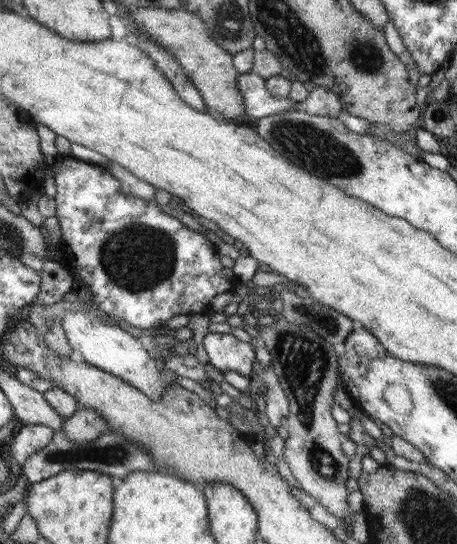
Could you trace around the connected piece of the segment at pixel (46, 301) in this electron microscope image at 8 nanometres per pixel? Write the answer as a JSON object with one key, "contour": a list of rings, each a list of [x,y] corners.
{"contour":[[[29,253],[19,255],[19,258],[26,267],[32,268],[42,276],[38,303],[51,306],[62,301],[63,296],[73,290],[72,273],[57,260],[40,259],[37,255]]]}

